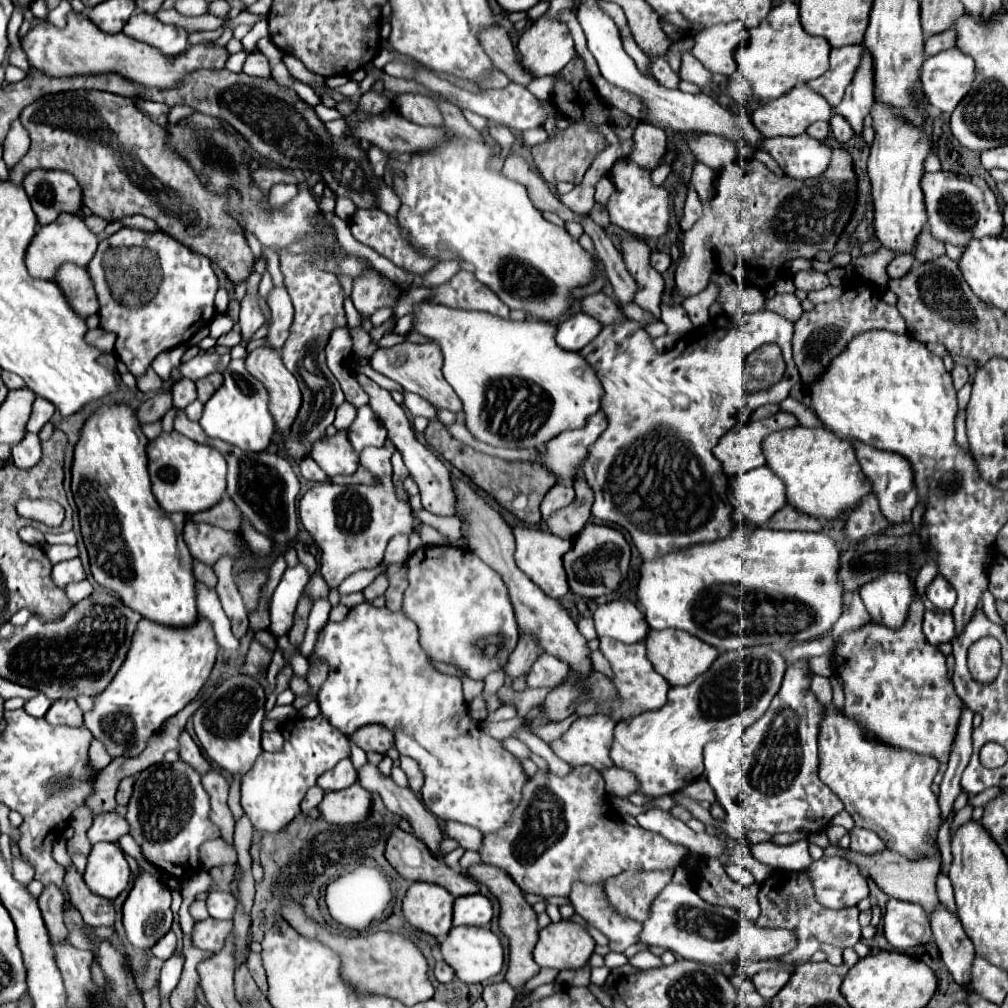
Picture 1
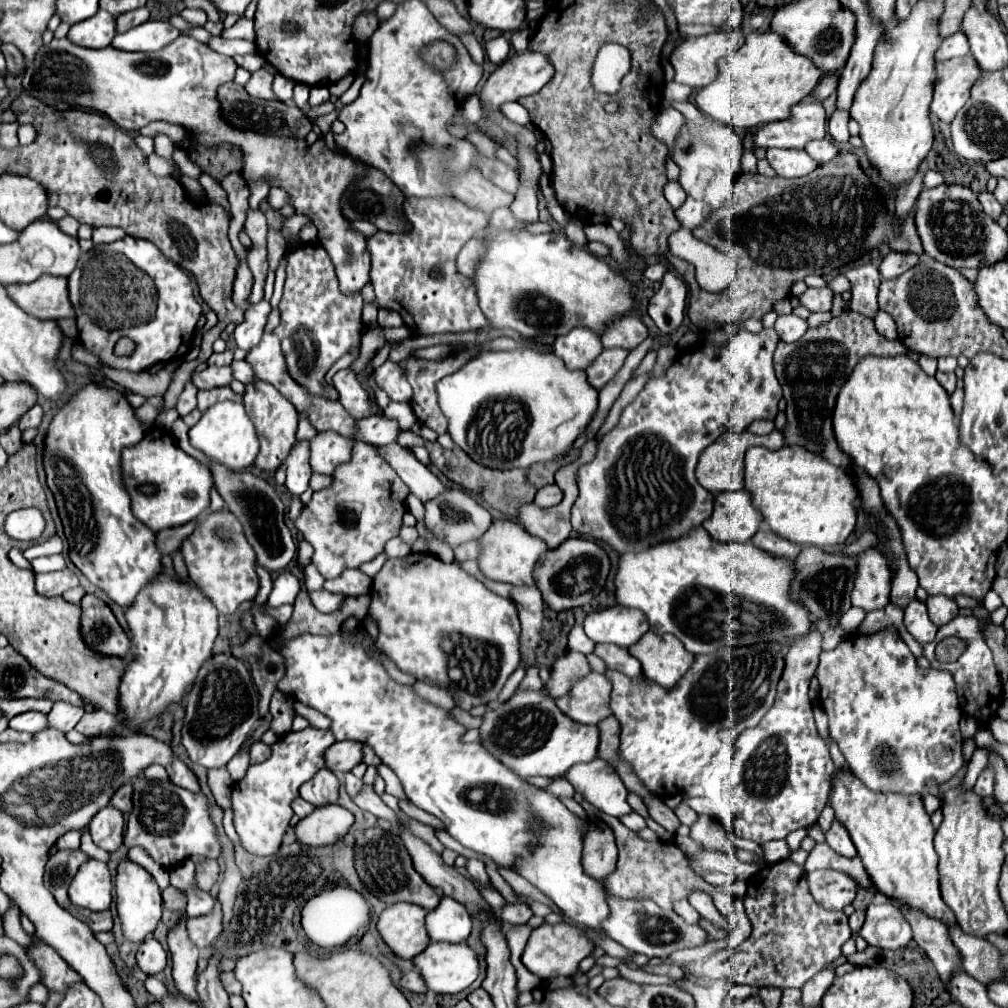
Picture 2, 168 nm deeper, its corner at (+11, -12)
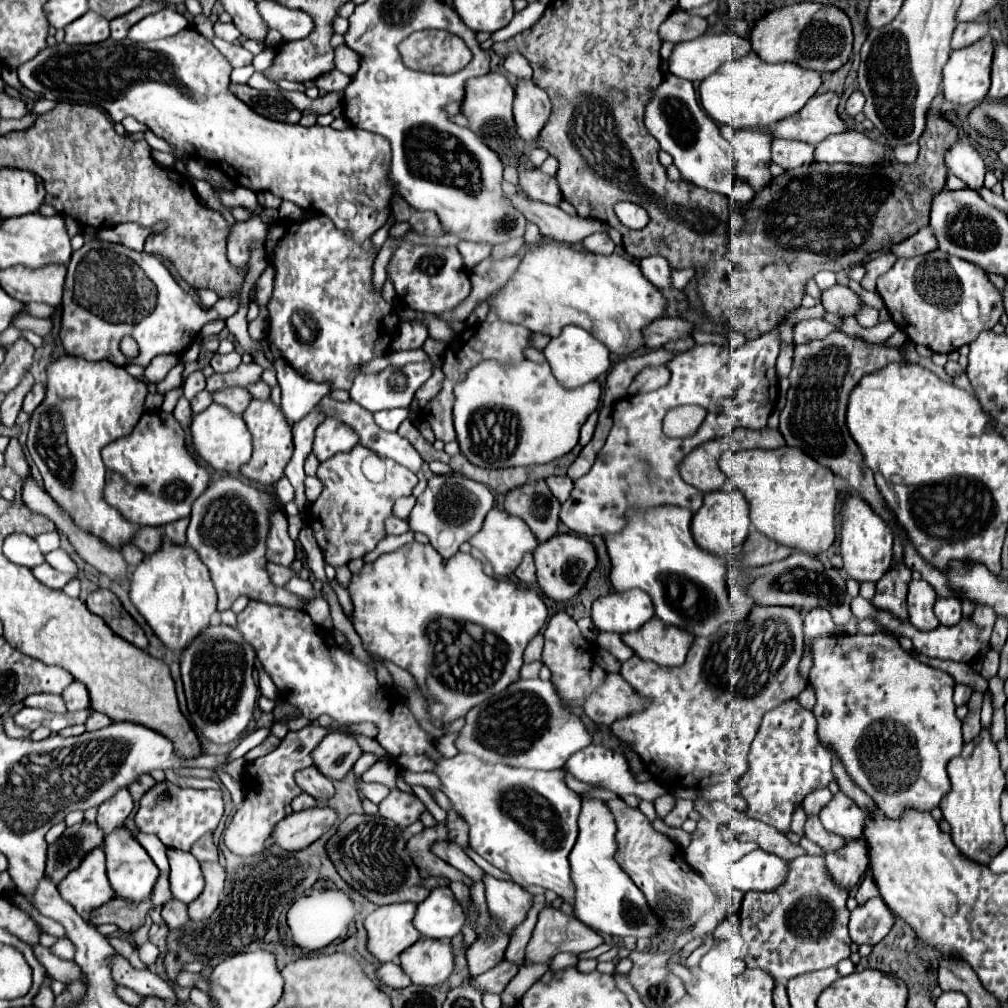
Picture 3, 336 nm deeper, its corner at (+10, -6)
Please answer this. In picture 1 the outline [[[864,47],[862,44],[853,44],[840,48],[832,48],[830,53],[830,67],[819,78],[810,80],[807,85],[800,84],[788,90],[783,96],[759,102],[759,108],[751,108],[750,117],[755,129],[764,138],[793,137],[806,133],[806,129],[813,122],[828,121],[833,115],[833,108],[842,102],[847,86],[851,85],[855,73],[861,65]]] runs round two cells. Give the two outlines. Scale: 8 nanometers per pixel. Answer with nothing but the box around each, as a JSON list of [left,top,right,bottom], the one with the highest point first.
[[806,44,863,107],[750,84,833,138]]

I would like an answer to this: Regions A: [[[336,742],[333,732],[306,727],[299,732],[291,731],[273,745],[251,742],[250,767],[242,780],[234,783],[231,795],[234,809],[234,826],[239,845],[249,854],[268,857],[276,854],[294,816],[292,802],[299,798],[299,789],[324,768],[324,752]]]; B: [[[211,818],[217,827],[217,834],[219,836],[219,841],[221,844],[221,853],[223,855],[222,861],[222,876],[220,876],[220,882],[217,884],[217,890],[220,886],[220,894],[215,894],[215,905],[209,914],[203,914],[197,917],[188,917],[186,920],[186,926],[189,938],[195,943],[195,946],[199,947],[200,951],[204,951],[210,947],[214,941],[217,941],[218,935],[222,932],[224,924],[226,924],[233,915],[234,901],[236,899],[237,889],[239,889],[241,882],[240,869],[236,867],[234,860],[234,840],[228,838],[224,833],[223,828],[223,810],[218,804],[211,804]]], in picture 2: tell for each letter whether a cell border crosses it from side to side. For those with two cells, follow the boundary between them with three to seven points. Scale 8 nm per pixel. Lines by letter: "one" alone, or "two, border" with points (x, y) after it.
A: two, border (271, 746), (270, 754), (265, 759), (251, 765)
B: two, border (216, 897), (220, 903), (222, 921), (224, 923)

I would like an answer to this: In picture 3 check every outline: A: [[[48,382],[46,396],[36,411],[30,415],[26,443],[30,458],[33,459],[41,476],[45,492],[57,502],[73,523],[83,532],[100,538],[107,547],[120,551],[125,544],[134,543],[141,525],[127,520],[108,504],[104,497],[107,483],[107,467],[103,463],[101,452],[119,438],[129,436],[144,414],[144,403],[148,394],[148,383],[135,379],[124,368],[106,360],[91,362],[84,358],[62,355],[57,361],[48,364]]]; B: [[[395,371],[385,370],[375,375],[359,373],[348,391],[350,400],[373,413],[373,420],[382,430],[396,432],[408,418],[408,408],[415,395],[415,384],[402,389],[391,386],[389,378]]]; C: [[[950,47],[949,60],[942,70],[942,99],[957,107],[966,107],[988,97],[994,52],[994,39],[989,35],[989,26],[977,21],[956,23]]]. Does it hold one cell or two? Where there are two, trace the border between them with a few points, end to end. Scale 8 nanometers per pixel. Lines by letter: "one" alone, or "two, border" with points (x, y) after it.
A: one
B: two, border (407, 409), (405, 407), (392, 407), (373, 413)
C: two, border (988, 35), (984, 35), (968, 46), (952, 50)

